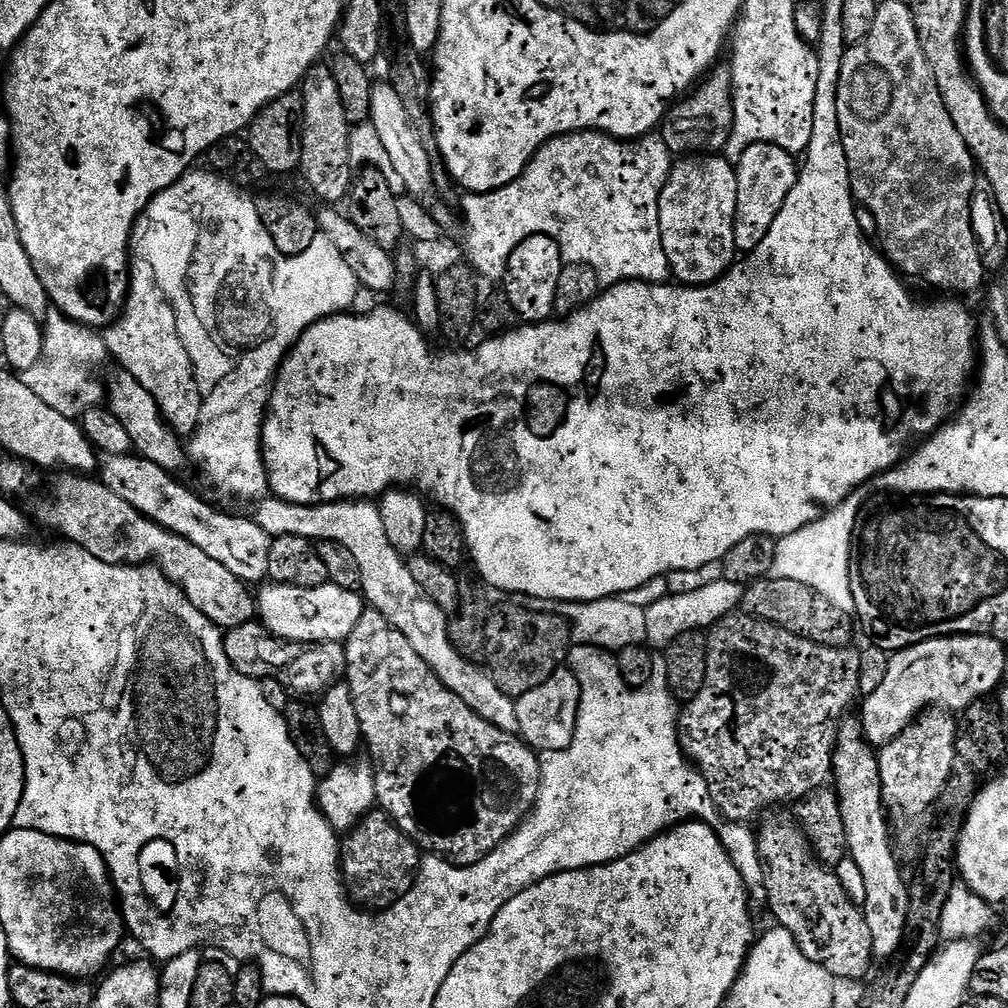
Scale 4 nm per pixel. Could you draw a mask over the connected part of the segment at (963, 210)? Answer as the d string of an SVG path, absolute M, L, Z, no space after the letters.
M928 84L928 92L914 92L912 98L902 96L896 108L876 108L876 112L838 112L838 126L842 134L842 146L846 150L848 163L846 175L852 187L855 203L873 214L877 222L878 244L883 251L884 259L896 269L897 273L905 277L917 276L918 279L925 280L936 288L945 288L948 291L945 293L960 294L956 292L978 291L983 286L984 275L986 275L984 259L980 257L980 247L974 238L974 230L970 222L970 198L976 188L978 169L966 142L962 142L962 134L958 134L954 121L950 119L950 114L946 111L946 102L942 102L942 94L938 94L938 86Z

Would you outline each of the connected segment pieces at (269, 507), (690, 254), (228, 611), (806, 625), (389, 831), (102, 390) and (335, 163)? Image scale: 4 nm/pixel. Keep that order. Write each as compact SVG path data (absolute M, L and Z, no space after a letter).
M265 498L259 501L260 508L254 513L257 524L262 525L266 534L277 536L297 536L313 542L329 540L342 542L358 561L362 569L362 595L375 611L380 612L414 646L418 658L434 670L434 674L474 714L478 714L503 732L519 733L518 710L513 697L502 694L491 676L479 663L463 657L450 642L448 633L449 617L414 582L408 569L408 560L390 546L386 538L386 529L382 527L382 514L375 503L368 500L335 500L329 504L291 504L285 500Z
M693 154L687 158L680 158L673 163L672 172L661 192L660 198L660 222L662 234L662 250L666 250L666 258L671 275L684 286L703 286L715 284L737 259L736 243L734 242L734 222L736 221L736 207L738 206L738 178L733 161L720 154Z
M67 470L52 484L52 497L44 500L36 508L36 520L53 528L57 537L73 544L79 544L94 558L107 564L146 564L151 562L159 567L164 577L171 584L178 585L190 598L190 602L210 622L214 622L221 630L237 628L249 623L257 615L253 593L249 585L239 580L222 562L210 558L194 542L158 526L153 520L147 520L130 502L118 498L114 490L110 490L91 475L80 475Z
M765 578L755 580L747 585L742 592L742 612L745 616L756 616L760 620L765 620L771 624L777 624L782 630L786 630L795 636L801 636L807 640L812 640L815 644L830 646L831 648L846 648L853 643L852 624L849 617L842 610L838 610L829 600L812 588L804 588L802 582L790 582L786 578Z
M373 810L343 837L340 845L340 871L344 874L344 887L349 897L365 910L383 910L397 904L416 884L420 872L421 849L383 810Z
M72 321L60 322L56 324L47 333L44 341L44 356L40 357L38 362L30 368L23 369L21 380L24 385L29 386L34 394L41 398L46 406L53 407L58 414L78 420L92 408L99 407L106 398L106 386L99 382L95 374L90 370L96 369L105 361L111 359L109 348L105 344L103 335L97 330L86 327L84 324L75 324Z
M327 63L315 64L302 81L304 98L304 129L302 130L302 154L300 155L299 175L304 175L308 188L323 203L336 206L347 201L352 190L354 168L350 156L352 128L342 110L342 97L338 95L338 85Z

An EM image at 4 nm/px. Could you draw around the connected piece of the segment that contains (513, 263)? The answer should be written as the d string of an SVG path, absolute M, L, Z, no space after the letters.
M531 236L526 238L510 254L508 265L504 271L502 291L510 298L510 306L514 306L517 317L524 324L543 324L553 319L556 307L554 294L558 291L558 274L562 274L565 266L562 250L558 242L549 236Z

